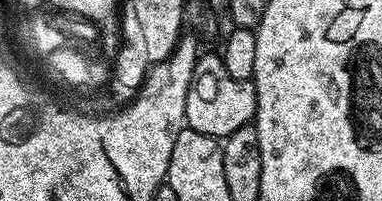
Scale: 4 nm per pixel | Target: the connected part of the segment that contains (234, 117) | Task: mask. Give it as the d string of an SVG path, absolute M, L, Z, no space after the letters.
M199 54L188 85L184 113L185 126L191 127L196 133L211 135L219 141L225 140L226 136L236 133L236 129L251 126L254 122L256 93L253 82L228 77L228 69L224 69L221 54Z

